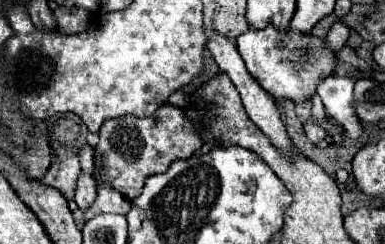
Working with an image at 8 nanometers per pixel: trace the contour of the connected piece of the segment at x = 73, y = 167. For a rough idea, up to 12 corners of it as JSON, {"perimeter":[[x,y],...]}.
{"perimeter":[[78,116],[54,134],[56,162],[42,184],[74,200],[80,176],[78,150],[86,126]]}

